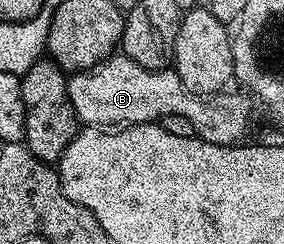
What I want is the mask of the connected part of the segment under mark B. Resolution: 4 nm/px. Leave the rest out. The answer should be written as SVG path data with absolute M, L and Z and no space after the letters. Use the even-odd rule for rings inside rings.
M118 51L115 52L113 57L108 57L106 60L101 61L98 65L94 66L89 71L78 71L73 74L66 82L66 95L70 98L74 114L78 116L79 122L86 127L125 127L127 125L149 125L151 123L161 122L162 118L168 115L184 115L184 119L188 119L188 123L192 123L195 134L201 141L208 143L216 143L217 145L237 145L243 140L242 137L250 129L250 101L251 98L245 92L230 93L231 91L223 91L217 95L211 96L209 99L203 99L196 93L189 93L184 87L184 83L180 79L180 75L174 72L173 68L168 69L149 69L148 67L140 67L140 63L136 63L132 59L128 59L126 54Z

